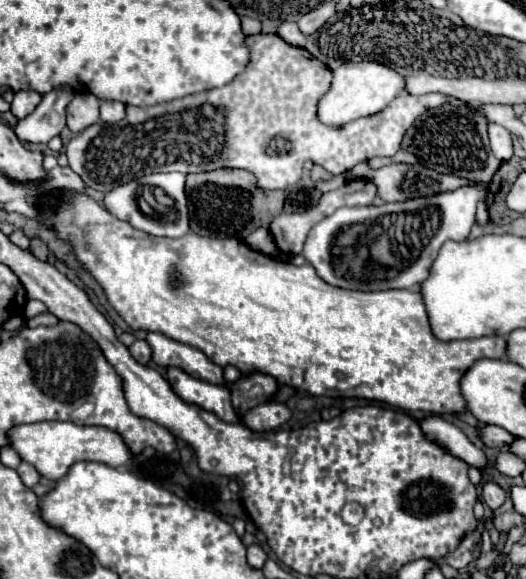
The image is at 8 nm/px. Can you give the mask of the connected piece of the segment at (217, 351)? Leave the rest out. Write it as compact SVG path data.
M67 193L63 197L63 205L45 217L47 229L75 247L77 259L99 281L109 303L131 329L163 333L201 349L221 367L237 367L243 375L271 375L279 385L289 385L311 395L353 395L403 411L451 415L467 411L463 397L459 397L463 369L471 361L479 361L479 357L503 359L507 355L507 341L499 335L467 341L437 339L431 333L419 289L363 293L331 287L311 265L295 267L287 261L267 257L233 237L201 237L195 233L181 239L151 237L101 209L89 195L77 195L73 203L67 203Z

